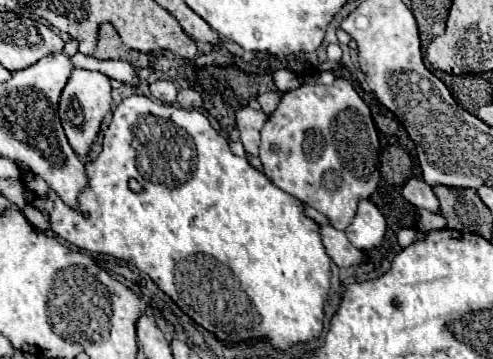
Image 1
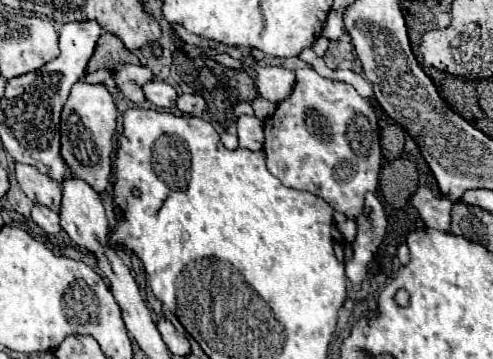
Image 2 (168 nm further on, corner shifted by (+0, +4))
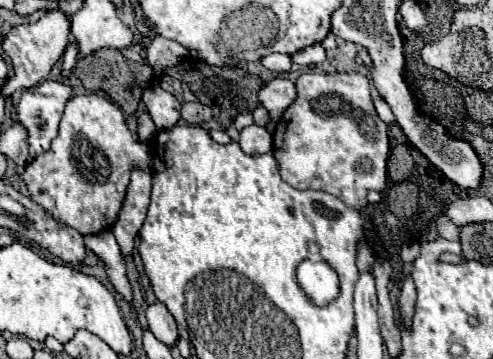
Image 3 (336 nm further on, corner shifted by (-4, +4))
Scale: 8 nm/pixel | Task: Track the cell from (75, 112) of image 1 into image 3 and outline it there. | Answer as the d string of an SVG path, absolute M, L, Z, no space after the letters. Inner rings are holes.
M100 94L74 96L60 120L58 136L42 156L36 156L22 172L28 194L48 214L82 236L110 230L118 220L130 174L134 168L152 170L148 144L136 142L120 108Z

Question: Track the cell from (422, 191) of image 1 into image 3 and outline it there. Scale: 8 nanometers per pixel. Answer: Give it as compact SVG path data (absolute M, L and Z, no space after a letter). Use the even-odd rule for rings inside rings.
M440 218L440 222L438 222L438 230L440 230L440 234L442 234L442 238L446 238L446 240L452 240L452 242L460 242L460 230L448 220L448 218Z

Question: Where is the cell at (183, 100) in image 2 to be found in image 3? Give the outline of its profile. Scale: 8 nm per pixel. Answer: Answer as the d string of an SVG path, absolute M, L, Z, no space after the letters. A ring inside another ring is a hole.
M186 102L186 104L182 104L182 118L184 118L184 122L188 122L192 126L202 126L212 120L212 112L208 106L204 106L200 102Z

